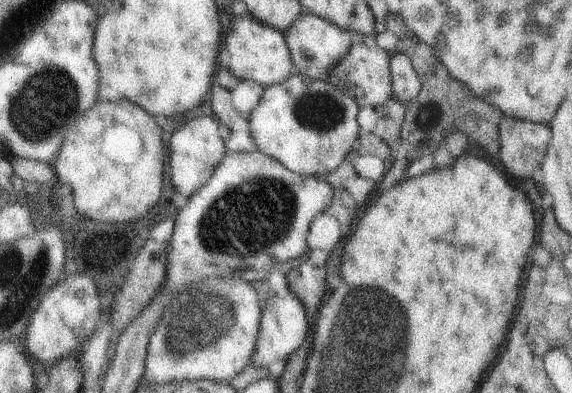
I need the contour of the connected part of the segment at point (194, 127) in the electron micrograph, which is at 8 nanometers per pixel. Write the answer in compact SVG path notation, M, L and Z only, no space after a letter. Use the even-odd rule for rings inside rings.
M192 115L182 127L170 137L169 161L171 163L171 183L176 192L189 197L202 187L208 178L213 174L214 168L227 153L225 141L218 132L220 123L214 119L202 115Z

